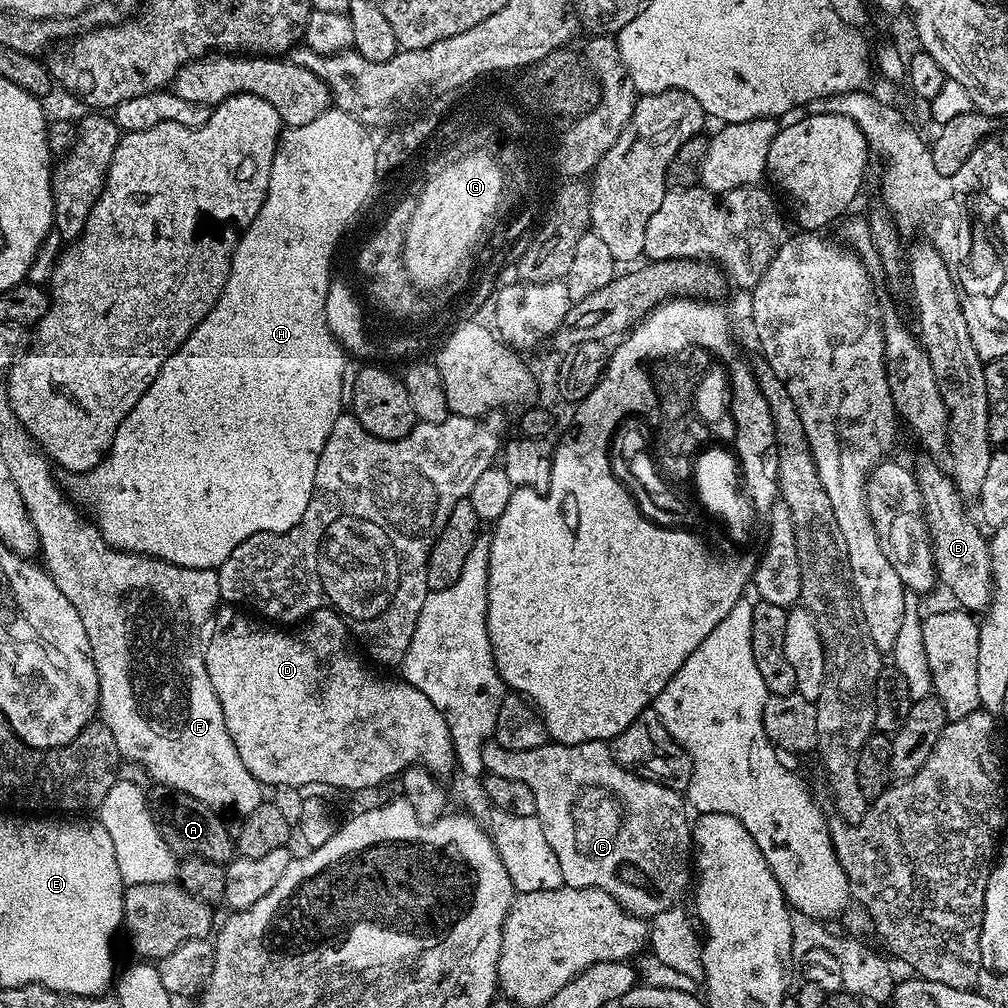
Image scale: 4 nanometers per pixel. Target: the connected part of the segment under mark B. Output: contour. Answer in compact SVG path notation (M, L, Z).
M924 458L914 464L918 490L922 494L924 517L928 536L932 540L932 553L936 563L938 580L948 587L948 592L957 600L965 612L984 614L992 602L992 570L989 537L980 533L981 525L968 517L966 501L956 489L951 477L938 465L935 459Z

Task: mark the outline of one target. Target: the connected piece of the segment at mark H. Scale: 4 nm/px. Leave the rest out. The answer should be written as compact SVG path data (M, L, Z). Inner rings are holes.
M329 106L312 122L285 127L281 131L262 210L258 210L254 222L250 222L248 229L240 235L240 241L232 255L228 281L214 310L210 310L204 321L182 341L180 349L166 358L158 378L150 382L146 394L138 398L134 410L130 410L128 417L118 426L118 434L114 434L114 442L100 465L73 479L76 481L70 487L71 499L91 513L97 530L111 548L117 548L119 552L137 552L139 556L152 556L155 560L165 560L174 566L218 570L222 562L226 562L226 558L230 558L230 554L234 554L234 550L242 546L242 542L246 542L246 538L263 532L285 532L298 526L302 514L306 514L306 506L310 506L312 492L316 489L314 474L318 470L322 446L326 446L326 438L330 438L330 430L334 430L334 422L341 416L346 403L340 398L340 354L332 352L332 336L328 336L324 328L324 275L326 254L332 248L332 240L318 232L312 232L300 220L300 208L328 208L328 218L342 226L350 210L355 209L356 203L363 199L371 185L372 174L375 172L372 162L378 151L377 141L372 141L372 136L373 133L362 122L358 122L358 118L335 106Z

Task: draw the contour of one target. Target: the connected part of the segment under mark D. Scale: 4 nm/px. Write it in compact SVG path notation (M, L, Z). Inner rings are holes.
M224 606L215 613L211 628L213 636L209 638L208 645L205 643L202 648L206 674L210 674L210 686L214 686L218 702L222 702L222 718L226 718L226 730L230 730L230 738L238 750L238 758L242 758L246 770L250 770L250 774L254 774L254 778L260 781L261 785L289 784L292 788L303 789L304 784L329 784L332 788L349 788L350 791L359 793L365 788L378 786L384 780L399 777L404 769L413 766L425 768L437 778L453 775L456 755L452 749L446 718L430 702L430 698L422 694L422 690L414 690L414 686L410 686L402 678L383 680L380 676L371 676L367 666L352 653L351 646L344 641L350 636L349 625L333 609L325 606L314 610L295 630L285 630L283 627L269 626L261 622L255 615L245 614L239 607Z

